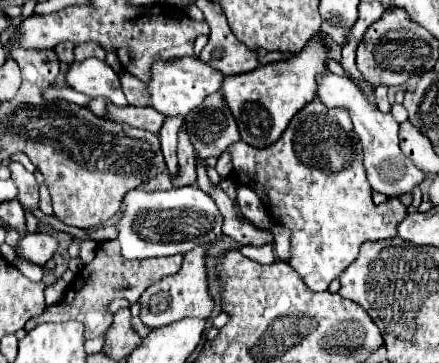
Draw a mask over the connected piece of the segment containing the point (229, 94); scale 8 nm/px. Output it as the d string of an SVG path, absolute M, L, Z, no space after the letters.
M313 39L301 53L287 61L271 63L265 67L257 67L251 73L227 77L223 81L223 97L227 99L227 105L231 107L241 139L253 147L269 147L273 145L283 131L287 129L289 121L307 105L313 101L317 83L315 77L317 73L327 71L325 61L327 61L327 51L321 43L321 39Z

